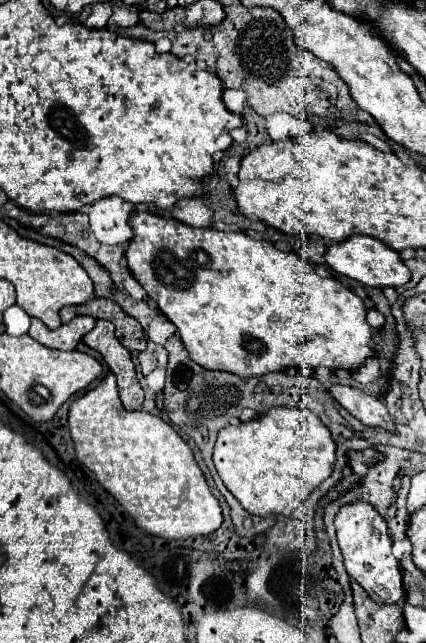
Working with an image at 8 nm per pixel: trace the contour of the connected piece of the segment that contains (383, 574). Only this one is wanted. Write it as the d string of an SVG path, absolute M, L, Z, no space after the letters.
M354 502L350 506L342 506L336 516L336 534L338 544L344 556L344 566L366 592L368 596L380 604L396 604L404 596L402 588L402 568L400 562L392 556L392 538L388 534L388 526L384 518L366 502Z

